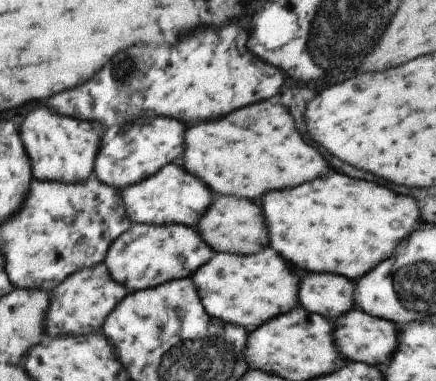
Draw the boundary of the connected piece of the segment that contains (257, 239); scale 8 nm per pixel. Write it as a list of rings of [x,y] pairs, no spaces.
[[[214,195],[213,202],[207,212],[200,218],[198,229],[205,242],[217,252],[250,255],[268,247],[268,227],[258,203],[240,197],[224,197]]]

